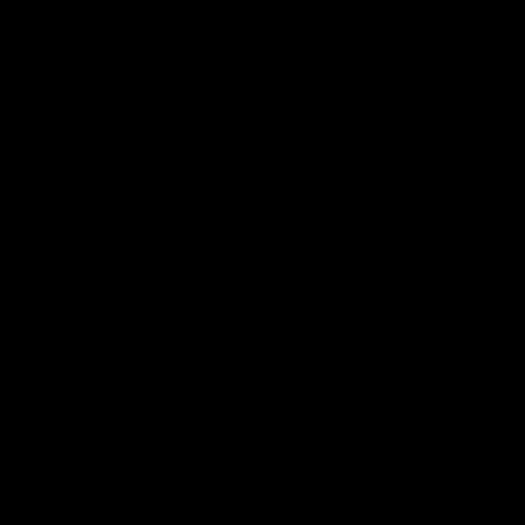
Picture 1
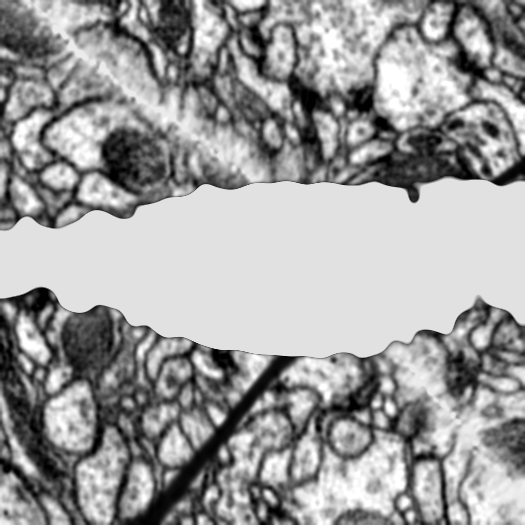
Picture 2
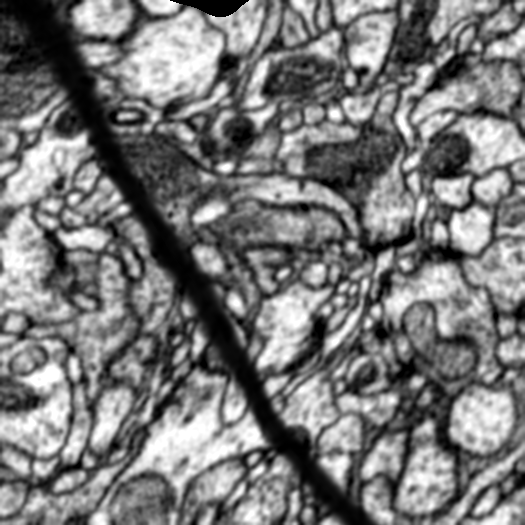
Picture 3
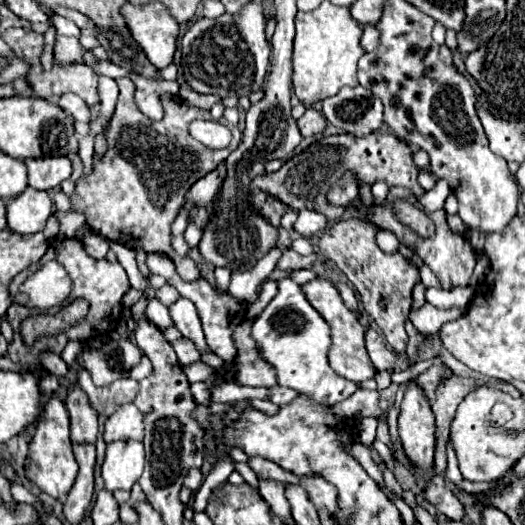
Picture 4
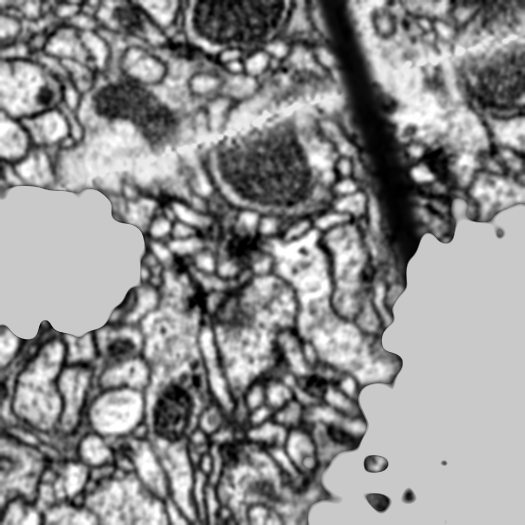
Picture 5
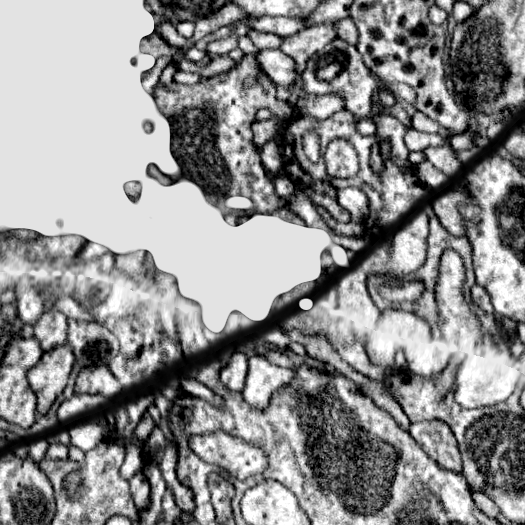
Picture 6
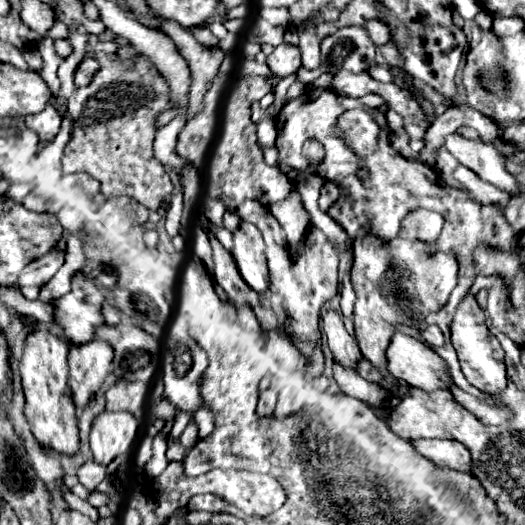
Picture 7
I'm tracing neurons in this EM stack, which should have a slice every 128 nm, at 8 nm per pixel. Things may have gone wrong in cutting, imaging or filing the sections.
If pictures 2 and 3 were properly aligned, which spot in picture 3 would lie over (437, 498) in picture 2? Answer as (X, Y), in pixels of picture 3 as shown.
(87, 443)

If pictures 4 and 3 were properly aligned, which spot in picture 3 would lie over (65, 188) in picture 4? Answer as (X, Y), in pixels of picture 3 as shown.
(435, 203)

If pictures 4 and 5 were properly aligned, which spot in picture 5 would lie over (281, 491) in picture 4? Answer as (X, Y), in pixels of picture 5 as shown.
(282, 454)

